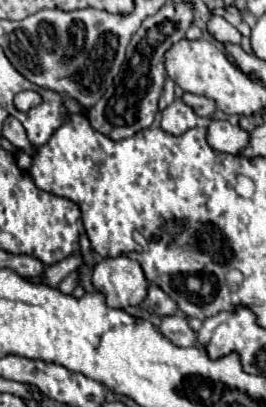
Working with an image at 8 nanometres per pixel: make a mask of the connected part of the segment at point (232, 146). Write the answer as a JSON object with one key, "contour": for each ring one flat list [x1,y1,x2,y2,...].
{"contour":[[212,121,206,129,206,139,214,151,238,155,248,143,248,133,228,121]]}

